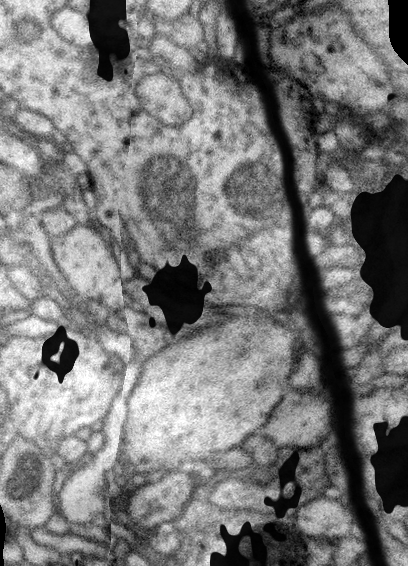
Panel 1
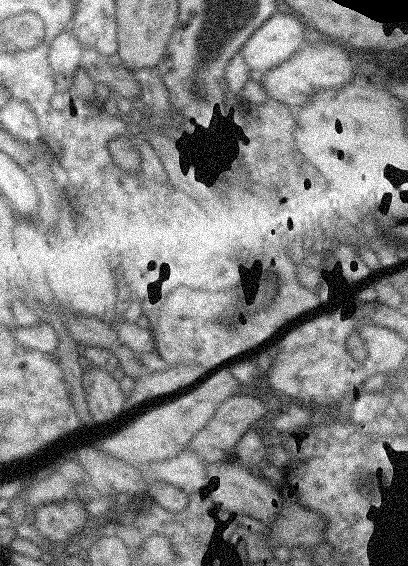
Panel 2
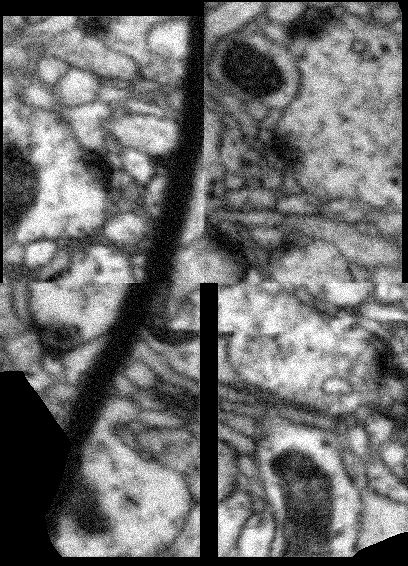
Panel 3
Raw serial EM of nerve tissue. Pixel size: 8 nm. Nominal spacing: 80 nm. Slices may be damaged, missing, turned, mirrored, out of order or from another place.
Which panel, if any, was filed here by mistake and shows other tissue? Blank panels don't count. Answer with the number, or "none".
none

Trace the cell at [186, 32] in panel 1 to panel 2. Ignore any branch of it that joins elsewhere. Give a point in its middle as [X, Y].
[120, 81]

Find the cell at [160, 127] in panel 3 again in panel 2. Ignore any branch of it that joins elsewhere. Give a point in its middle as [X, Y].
[237, 491]

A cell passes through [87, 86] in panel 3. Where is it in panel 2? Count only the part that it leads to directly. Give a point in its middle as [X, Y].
[295, 527]

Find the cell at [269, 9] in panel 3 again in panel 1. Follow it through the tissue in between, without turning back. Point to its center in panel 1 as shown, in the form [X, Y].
[81, 496]

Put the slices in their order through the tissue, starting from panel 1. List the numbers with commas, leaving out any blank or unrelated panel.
1, 2, 3

